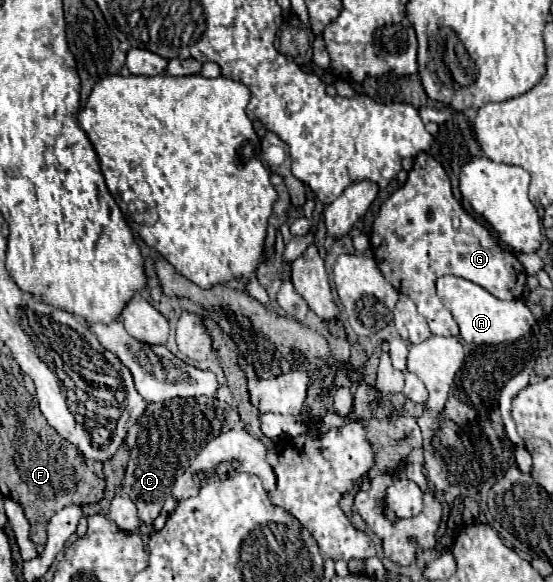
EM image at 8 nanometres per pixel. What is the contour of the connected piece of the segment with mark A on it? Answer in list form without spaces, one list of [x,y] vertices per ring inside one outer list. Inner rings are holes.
[[[442,276],[436,280],[436,294],[442,300],[442,304],[450,310],[456,324],[460,326],[460,338],[466,344],[504,344],[514,342],[530,332],[534,320],[534,314],[522,300],[498,300],[482,286],[458,278],[458,276]]]

